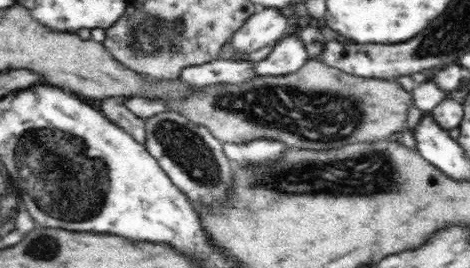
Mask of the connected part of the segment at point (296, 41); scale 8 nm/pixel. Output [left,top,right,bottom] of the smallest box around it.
[257,25,310,76]

